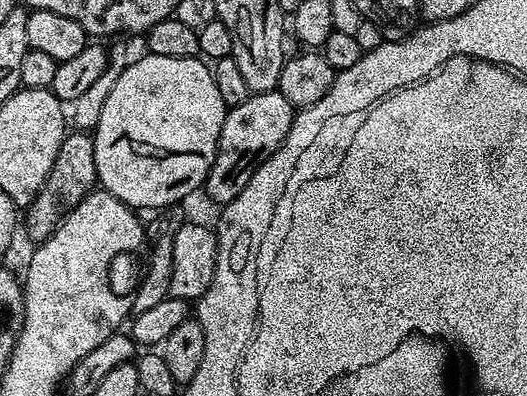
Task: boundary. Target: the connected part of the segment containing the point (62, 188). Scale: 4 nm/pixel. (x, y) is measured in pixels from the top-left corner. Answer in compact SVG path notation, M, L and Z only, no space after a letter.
M77 129L71 130L60 145L60 153L56 153L56 161L52 165L52 173L44 181L40 193L36 193L34 200L24 211L24 231L31 239L31 244L42 243L54 230L62 224L65 215L81 201L81 199L95 190L98 183L96 173L96 149L93 134Z

